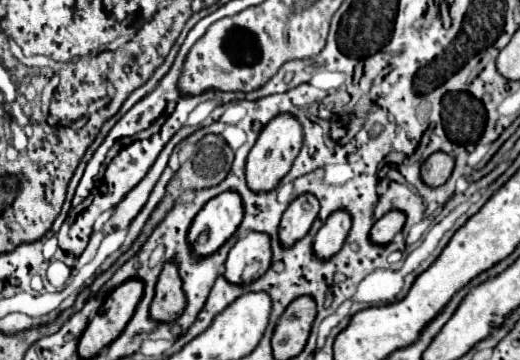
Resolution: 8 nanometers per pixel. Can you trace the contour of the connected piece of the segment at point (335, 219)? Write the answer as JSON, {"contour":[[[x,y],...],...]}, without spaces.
{"contour":[[[333,212],[327,222],[321,226],[321,230],[315,236],[313,242],[313,252],[319,260],[329,260],[333,254],[337,254],[349,234],[351,228],[351,218],[347,212]]]}

